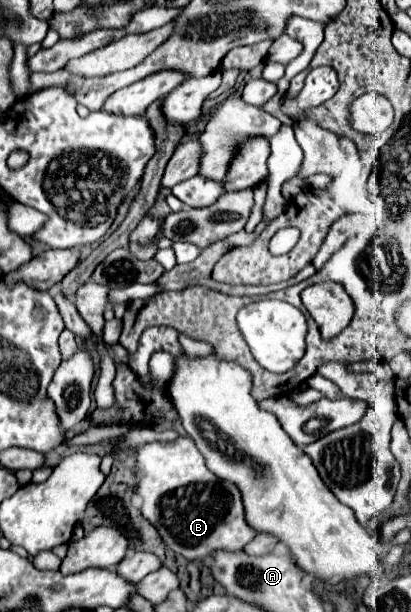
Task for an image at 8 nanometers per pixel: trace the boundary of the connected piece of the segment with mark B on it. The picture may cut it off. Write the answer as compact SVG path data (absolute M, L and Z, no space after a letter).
M179 436L173 442L149 442L137 448L137 470L143 472L143 478L137 482L137 494L143 498L141 512L143 516L159 530L163 542L177 554L187 560L209 558L215 550L241 550L247 546L257 532L245 520L245 508L239 488L215 476L207 470L203 454L197 450L195 442L189 436Z

